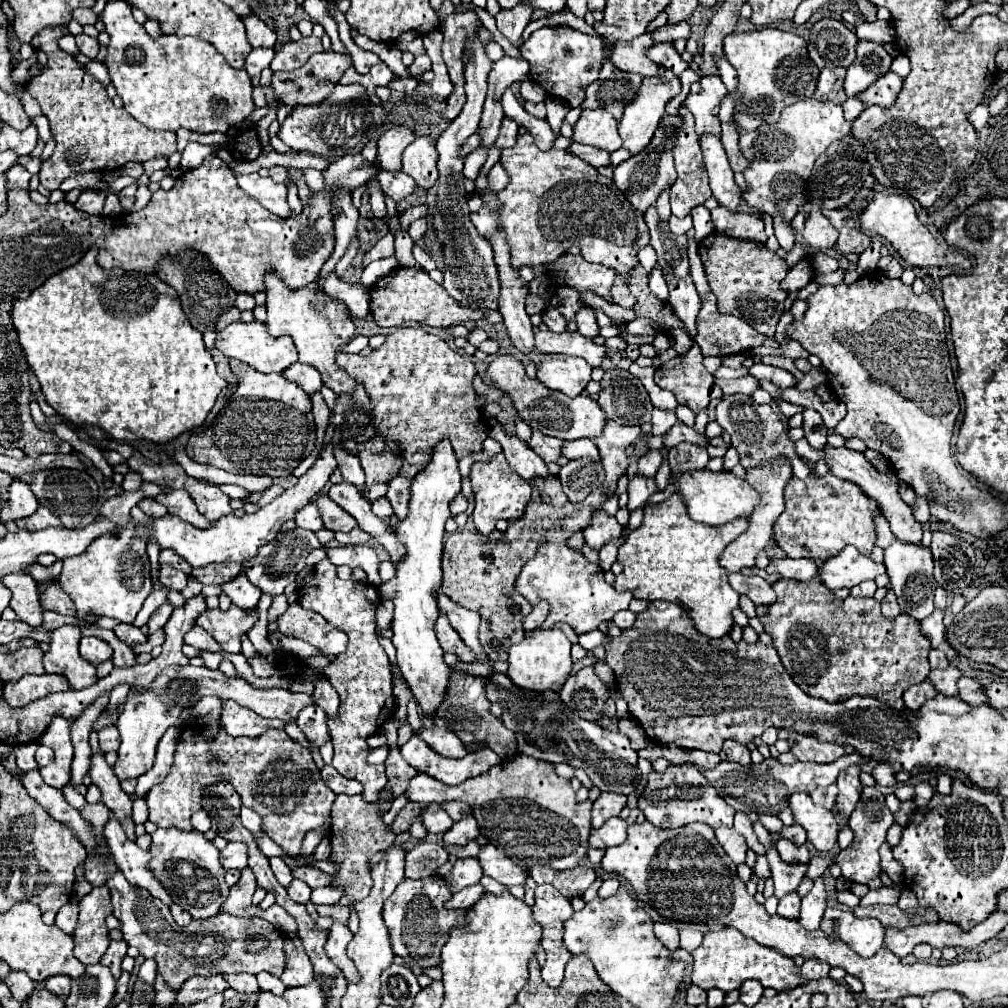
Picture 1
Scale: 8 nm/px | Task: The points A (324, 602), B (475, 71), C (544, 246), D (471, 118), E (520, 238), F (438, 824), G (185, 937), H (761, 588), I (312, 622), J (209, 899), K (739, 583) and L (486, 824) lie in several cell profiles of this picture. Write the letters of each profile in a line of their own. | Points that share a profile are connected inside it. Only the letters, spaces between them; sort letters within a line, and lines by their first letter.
A
B D
C E
F
G
H K
I
J
L

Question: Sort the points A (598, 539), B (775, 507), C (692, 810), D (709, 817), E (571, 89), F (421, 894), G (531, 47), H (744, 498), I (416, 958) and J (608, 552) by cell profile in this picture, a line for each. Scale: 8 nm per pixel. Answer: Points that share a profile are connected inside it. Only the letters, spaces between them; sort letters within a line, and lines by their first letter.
A
B
C D
E G
F I
H
J

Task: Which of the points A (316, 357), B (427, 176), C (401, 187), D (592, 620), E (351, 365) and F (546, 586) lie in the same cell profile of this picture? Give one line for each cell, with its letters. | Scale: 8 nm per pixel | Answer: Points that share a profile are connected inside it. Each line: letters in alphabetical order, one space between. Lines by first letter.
A
B
C
D F
E

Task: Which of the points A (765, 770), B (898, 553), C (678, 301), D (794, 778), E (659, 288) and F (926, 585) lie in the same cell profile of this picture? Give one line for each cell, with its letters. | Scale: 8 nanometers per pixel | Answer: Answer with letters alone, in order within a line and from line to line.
A D
B F
C
E

